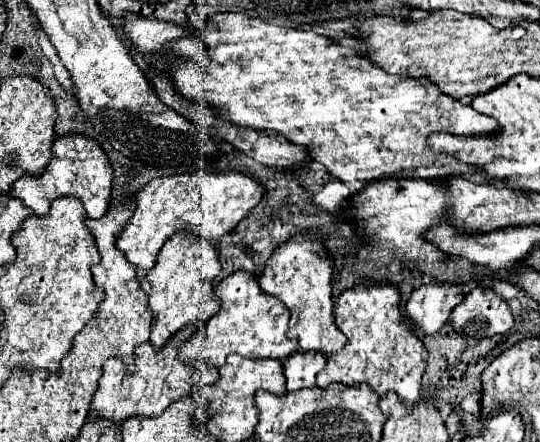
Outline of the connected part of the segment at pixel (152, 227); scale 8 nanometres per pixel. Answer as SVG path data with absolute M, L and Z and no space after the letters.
M197 171L181 173L171 177L157 177L149 181L137 193L137 207L123 233L117 239L117 249L121 249L129 263L137 265L137 279L145 293L151 291L147 281L147 271L155 265L163 243L179 229L201 235L209 243L221 241L243 217L247 217L265 195L265 187L259 179L253 179L239 171Z

